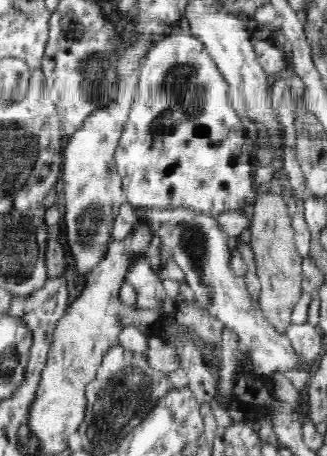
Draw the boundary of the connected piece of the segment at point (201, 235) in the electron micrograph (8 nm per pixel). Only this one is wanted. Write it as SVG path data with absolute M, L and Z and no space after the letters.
M133 207L138 224L148 226L152 235L159 236L161 250L169 250L173 260L184 272L185 282L194 292L198 306L218 318L225 327L232 329L239 338L243 349L249 348L257 375L269 377L274 372L295 368L308 368L293 351L291 341L285 333L276 331L263 316L260 304L253 299L245 284L233 274L230 267L231 253L227 245L228 235L219 227L215 217L197 213L194 210L177 207L174 209L155 209Z

